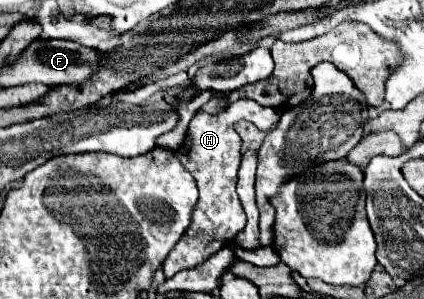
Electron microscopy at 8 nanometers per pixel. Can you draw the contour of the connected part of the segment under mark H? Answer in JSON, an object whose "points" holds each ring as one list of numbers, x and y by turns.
{"points":[[240,99,240,101,234,101,226,111,218,115,196,113,188,125,184,145,176,151,176,159,182,161,182,165,196,179,198,189,200,189,200,199,194,207,192,223,188,231,182,235,182,239,170,251,168,259,162,265,166,279,174,277,176,273,184,269,194,269,196,265,202,265,212,253,232,243,234,237,246,225,246,215,236,195,236,177,238,177,238,167,242,161,242,151,240,151,242,139,234,131,234,123,241,119,250,121,261,131,269,131,280,120,280,109,264,107,252,99]]}

